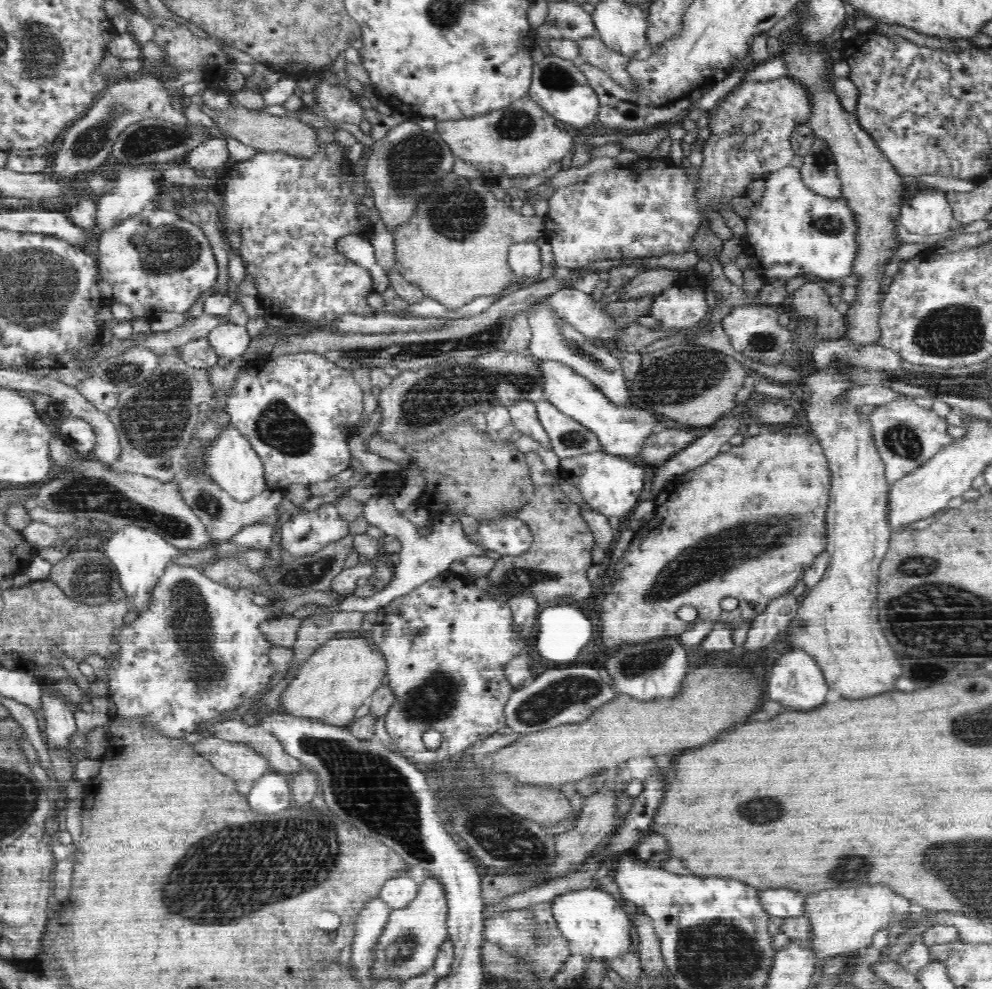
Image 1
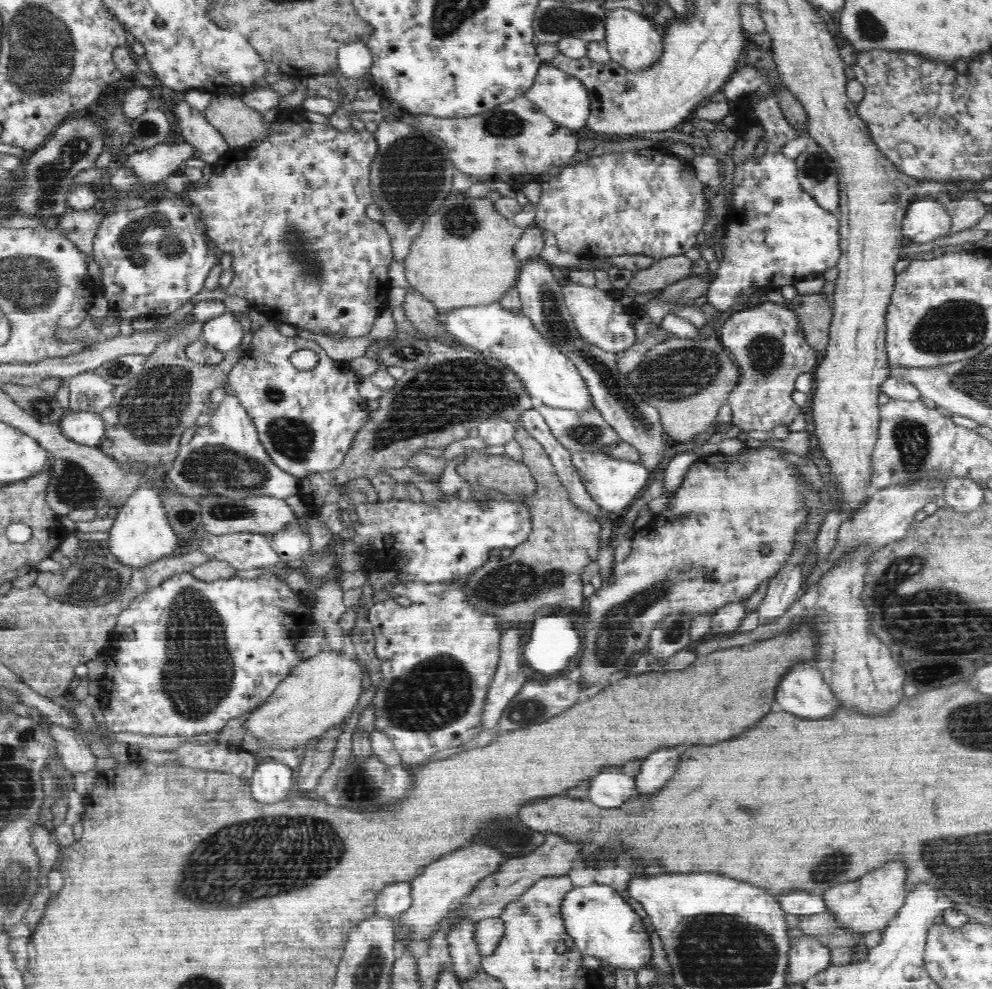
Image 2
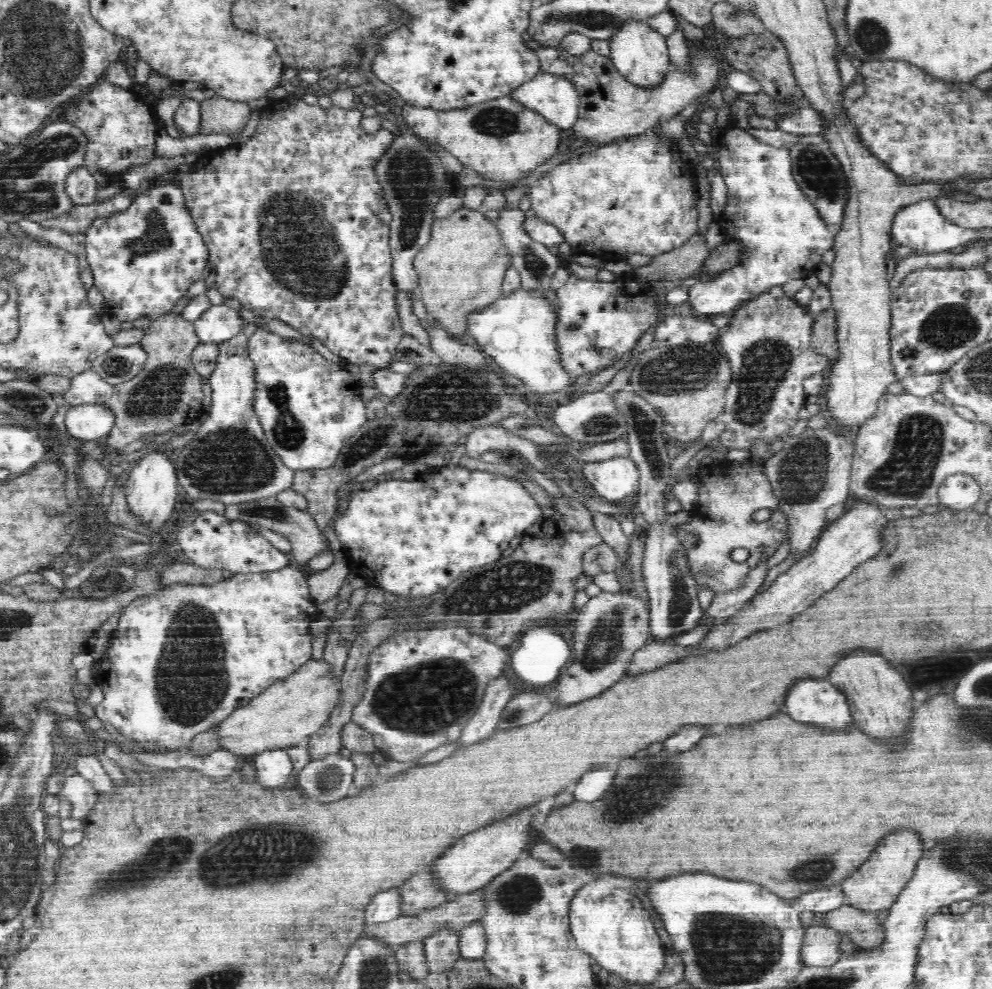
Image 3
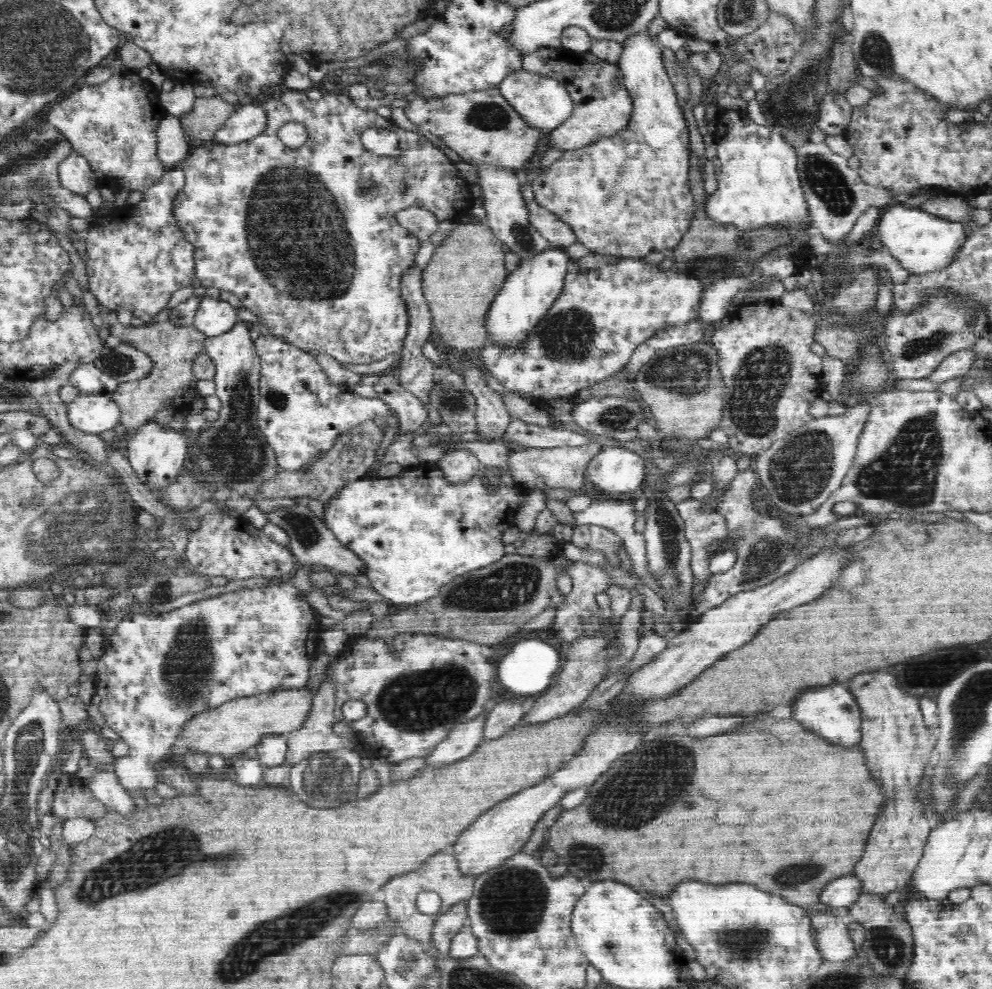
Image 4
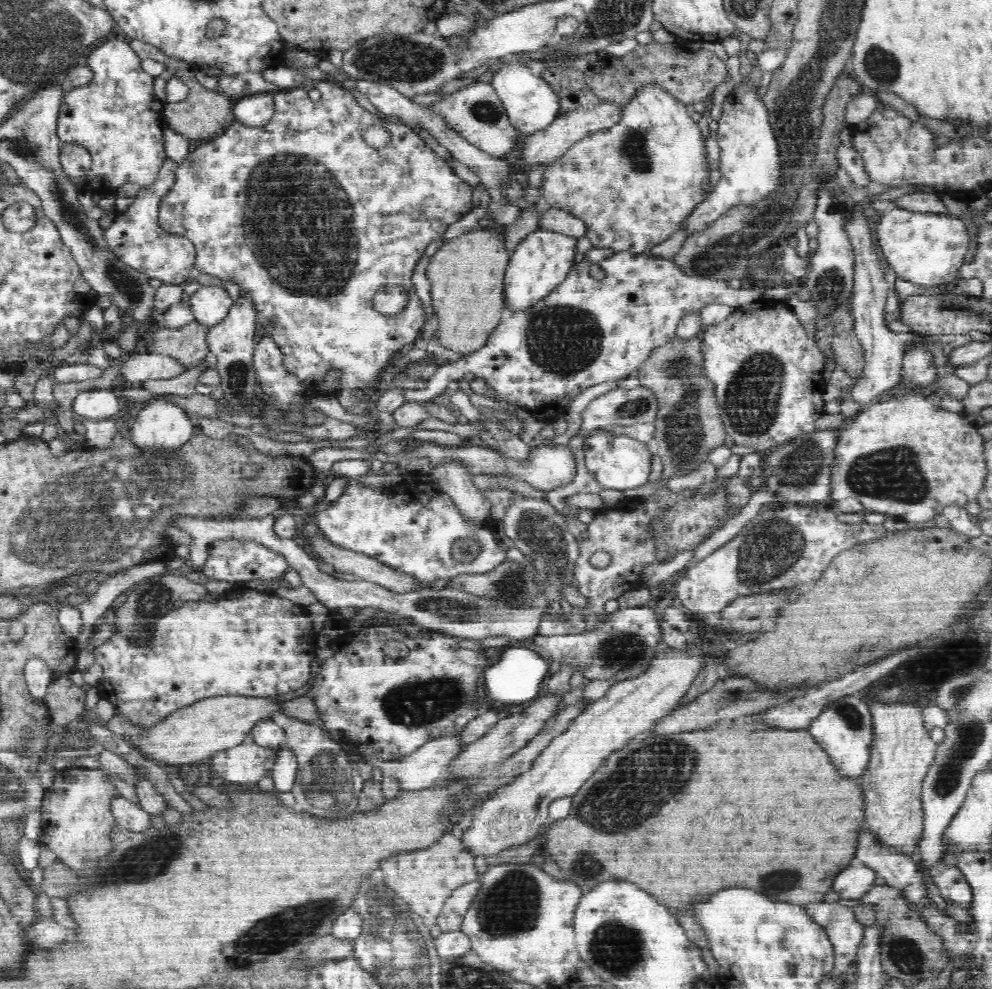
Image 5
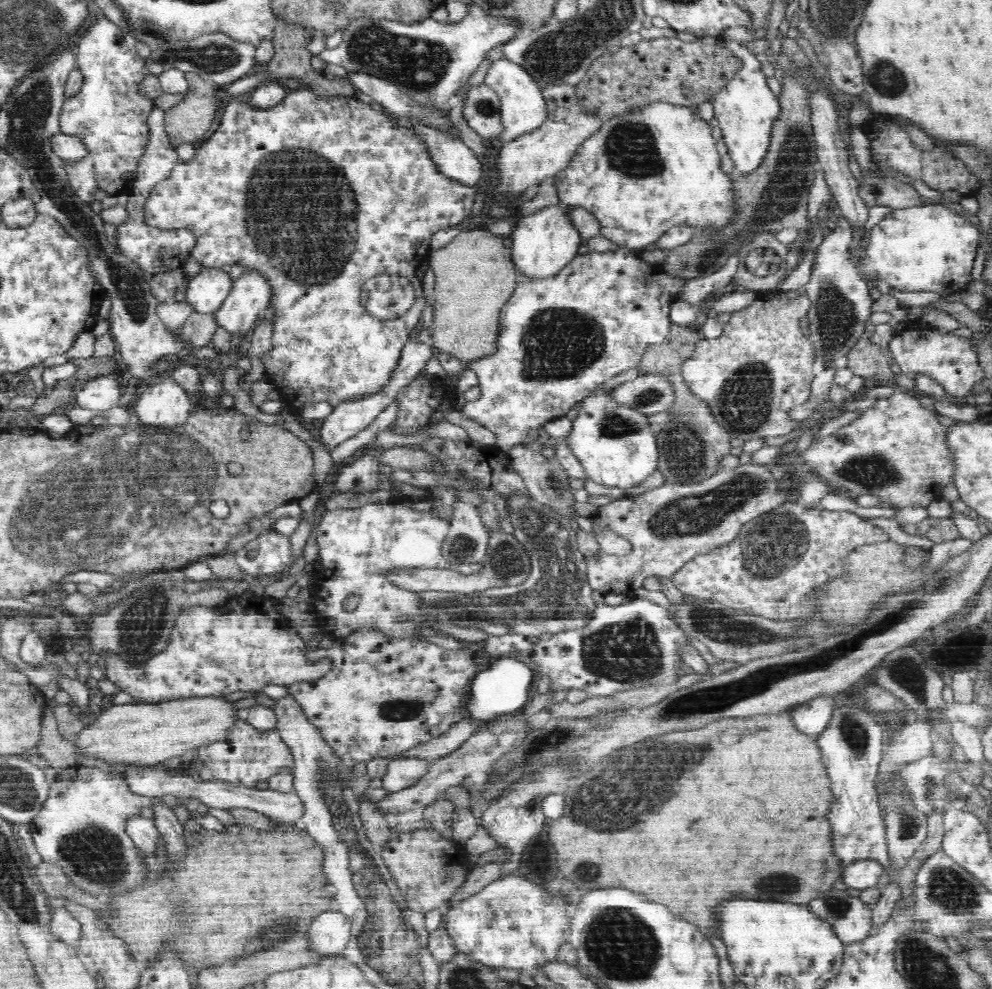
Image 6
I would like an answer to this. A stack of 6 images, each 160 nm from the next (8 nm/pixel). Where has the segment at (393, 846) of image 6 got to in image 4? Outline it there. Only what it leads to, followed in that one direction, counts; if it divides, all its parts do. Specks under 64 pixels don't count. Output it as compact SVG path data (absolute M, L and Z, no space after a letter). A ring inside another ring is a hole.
M447 849L430 856L426 862L420 865L418 870L412 870L408 874L400 874L400 876L390 878L390 882L386 882L381 888L381 899L386 903L389 916L397 920L397 924L404 930L406 937L418 941L422 945L422 949L427 951L436 919L448 912L452 904L462 902L462 900L468 901L474 892L474 886L475 879L461 874L456 858ZM424 891L432 891L440 895L442 908L440 908L438 914L424 914L416 907L416 897Z

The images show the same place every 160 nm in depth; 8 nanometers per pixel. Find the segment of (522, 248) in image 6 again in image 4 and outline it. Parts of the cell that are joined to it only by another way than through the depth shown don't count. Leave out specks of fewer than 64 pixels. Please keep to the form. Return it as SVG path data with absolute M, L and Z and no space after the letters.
M551 245L542 253L535 254L534 257L527 258L526 261L521 261L514 272L507 274L500 292L490 305L488 316L485 318L485 328L488 329L489 338L488 342L484 342L483 347L492 344L494 346L513 346L513 348L522 346L528 340L530 332L536 328L538 320L542 320L542 316L550 310L550 307L562 292L563 282L572 267L573 261L565 248L557 245Z

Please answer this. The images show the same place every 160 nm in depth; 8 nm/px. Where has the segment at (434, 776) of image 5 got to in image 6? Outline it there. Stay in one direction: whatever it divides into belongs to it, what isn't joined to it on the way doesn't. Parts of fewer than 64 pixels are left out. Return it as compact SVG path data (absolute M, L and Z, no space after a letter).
M416 757L392 759L387 764L385 775L381 778L382 787L391 793L410 788L428 772L431 762Z

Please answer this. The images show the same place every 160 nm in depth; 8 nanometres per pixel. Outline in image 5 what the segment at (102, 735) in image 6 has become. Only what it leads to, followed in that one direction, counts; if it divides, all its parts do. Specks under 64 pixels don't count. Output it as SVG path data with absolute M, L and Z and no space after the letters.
M210 696L186 708L175 709L170 716L150 728L143 728L134 721L128 724L116 714L104 725L116 735L130 736L146 758L152 758L154 762L168 762L168 765L182 765L212 758L216 752L242 744L251 735L251 729L264 718L282 721L284 715L280 711L280 703L272 697Z

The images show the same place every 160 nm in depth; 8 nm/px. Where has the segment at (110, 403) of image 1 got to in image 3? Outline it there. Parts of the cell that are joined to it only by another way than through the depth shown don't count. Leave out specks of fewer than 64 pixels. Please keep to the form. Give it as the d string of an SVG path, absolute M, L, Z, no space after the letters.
M88 369L71 378L70 388L63 395L70 406L102 404L110 398L113 388L95 370Z

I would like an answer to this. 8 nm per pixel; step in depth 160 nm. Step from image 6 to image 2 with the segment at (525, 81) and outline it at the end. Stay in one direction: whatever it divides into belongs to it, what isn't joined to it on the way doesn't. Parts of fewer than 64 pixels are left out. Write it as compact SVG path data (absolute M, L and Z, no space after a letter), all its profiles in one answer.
M552 63L541 64L532 86L523 95L554 120L554 123L573 131L586 126L586 120L590 117L590 97L584 83L575 76L566 74Z

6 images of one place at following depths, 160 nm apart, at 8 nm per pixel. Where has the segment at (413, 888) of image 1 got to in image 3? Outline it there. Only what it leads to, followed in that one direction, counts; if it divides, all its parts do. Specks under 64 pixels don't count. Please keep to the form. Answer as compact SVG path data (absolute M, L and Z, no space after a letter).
M398 889L380 891L373 896L370 904L366 907L365 922L375 925L394 920L402 916L400 906L402 906L402 895L398 893Z

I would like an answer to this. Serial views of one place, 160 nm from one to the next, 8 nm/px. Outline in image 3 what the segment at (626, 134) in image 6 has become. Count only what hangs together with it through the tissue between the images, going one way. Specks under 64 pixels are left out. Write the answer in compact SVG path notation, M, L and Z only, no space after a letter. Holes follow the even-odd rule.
M630 20L626 22L624 26L616 29L617 35L610 38L610 55L611 61L614 66L620 71L620 74L626 77L626 80L639 87L660 87L665 80L665 76L668 75L671 68L671 62L669 59L669 49L667 46L666 36L662 36L653 30L646 22ZM656 132L638 134L634 140L630 137L630 140L610 142L610 146L597 146L593 152L556 165L529 188L532 210L540 220L561 229L573 254L590 255L612 267L632 254L656 257L681 248L698 232L698 192L694 188L693 167L680 158L679 152L670 150L672 144L656 136Z

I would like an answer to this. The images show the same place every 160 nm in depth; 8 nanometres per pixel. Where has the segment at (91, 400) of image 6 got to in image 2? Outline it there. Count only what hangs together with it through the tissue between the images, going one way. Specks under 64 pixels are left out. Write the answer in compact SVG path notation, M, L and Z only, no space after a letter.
M65 412L58 422L61 431L78 444L99 447L105 433L102 417L94 412Z

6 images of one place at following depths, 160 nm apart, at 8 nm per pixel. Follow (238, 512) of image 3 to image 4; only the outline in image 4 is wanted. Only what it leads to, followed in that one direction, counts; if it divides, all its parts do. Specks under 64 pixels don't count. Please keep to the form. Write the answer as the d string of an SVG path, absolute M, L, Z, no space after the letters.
M299 503L293 506L276 508L274 512L268 512L266 519L282 528L289 536L288 547L292 554L298 559L299 565L313 565L320 568L328 568L335 572L342 572L351 575L366 573L364 561L346 548L315 514L307 507L306 503Z

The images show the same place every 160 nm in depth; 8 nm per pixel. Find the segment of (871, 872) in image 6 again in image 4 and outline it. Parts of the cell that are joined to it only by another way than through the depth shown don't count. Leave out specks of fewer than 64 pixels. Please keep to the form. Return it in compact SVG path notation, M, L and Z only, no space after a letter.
M851 873L827 884L821 890L819 902L829 906L829 909L837 906L849 907L861 893L861 882Z

